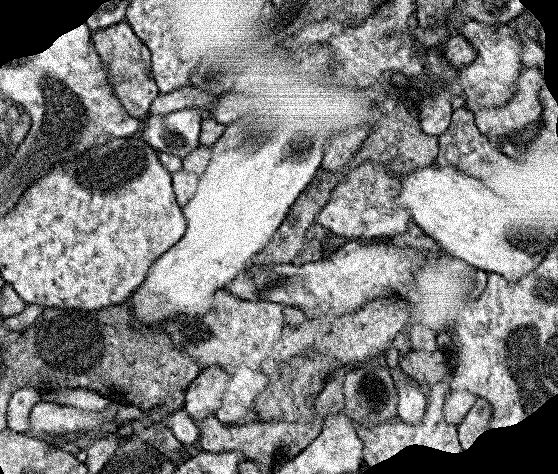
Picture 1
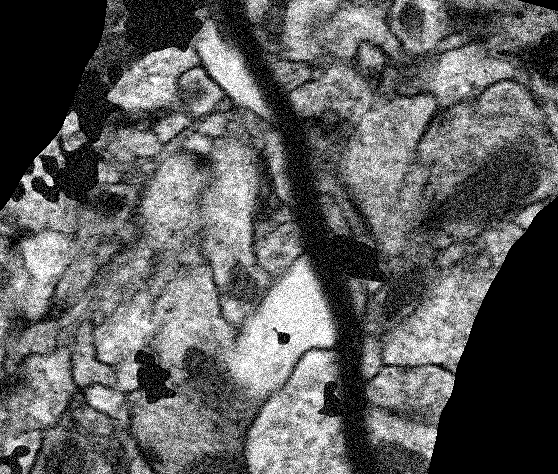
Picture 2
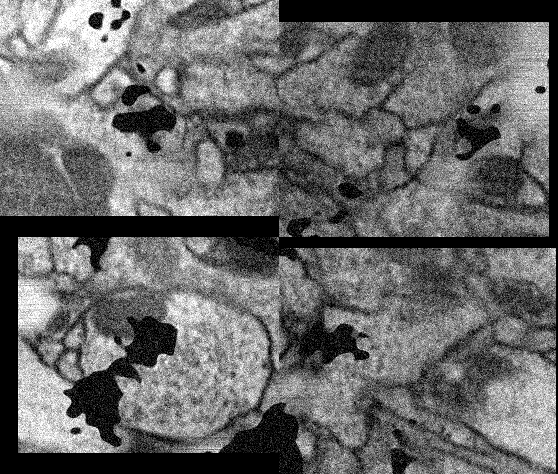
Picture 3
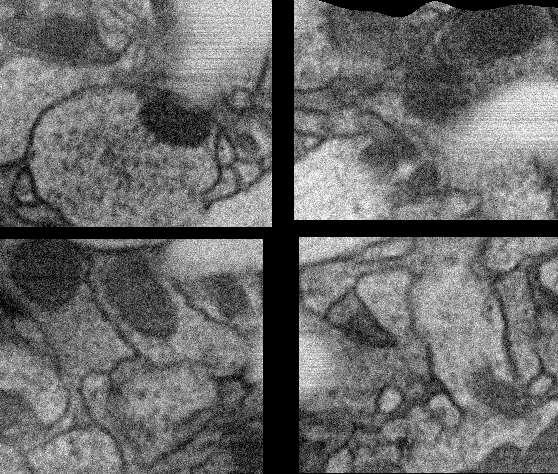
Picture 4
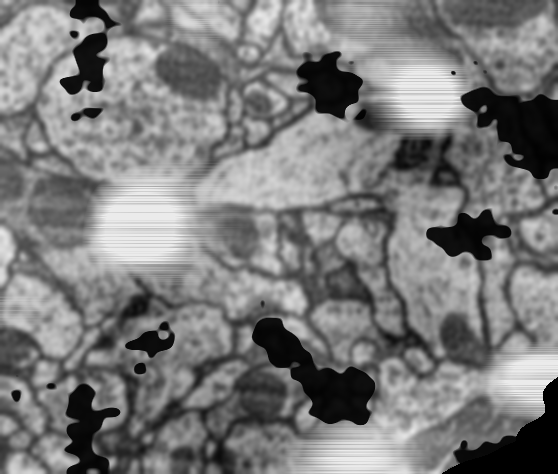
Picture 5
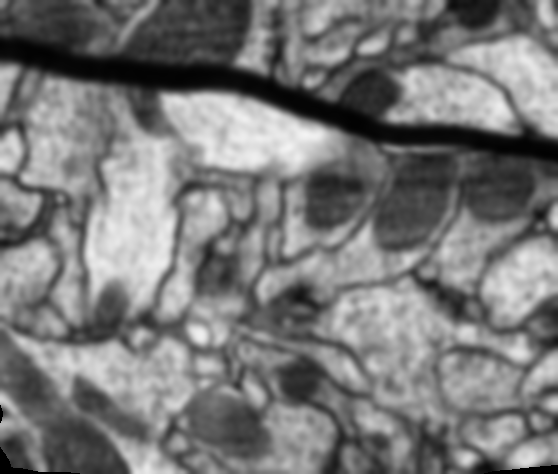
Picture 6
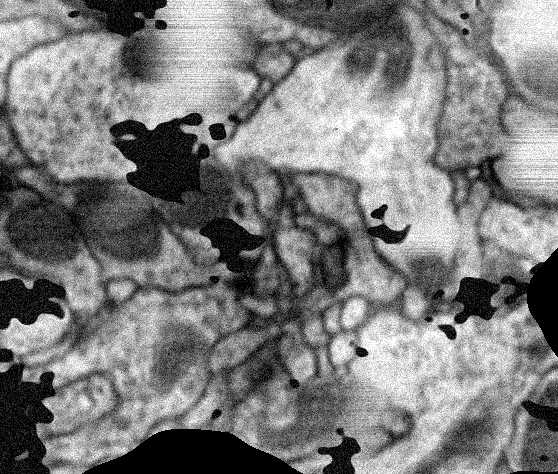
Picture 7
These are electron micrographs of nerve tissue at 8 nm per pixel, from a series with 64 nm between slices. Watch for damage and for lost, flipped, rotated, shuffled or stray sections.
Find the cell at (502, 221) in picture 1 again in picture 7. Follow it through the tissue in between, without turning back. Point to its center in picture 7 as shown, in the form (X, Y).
(366, 108)

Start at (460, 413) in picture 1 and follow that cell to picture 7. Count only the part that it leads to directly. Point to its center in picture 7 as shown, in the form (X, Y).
(396, 422)

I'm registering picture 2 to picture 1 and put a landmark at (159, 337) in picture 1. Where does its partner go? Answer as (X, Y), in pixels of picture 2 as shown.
(200, 401)

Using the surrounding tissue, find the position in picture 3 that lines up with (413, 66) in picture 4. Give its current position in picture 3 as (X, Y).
(460, 268)

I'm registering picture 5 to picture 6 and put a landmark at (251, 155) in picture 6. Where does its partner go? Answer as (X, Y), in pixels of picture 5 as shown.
(312, 186)

